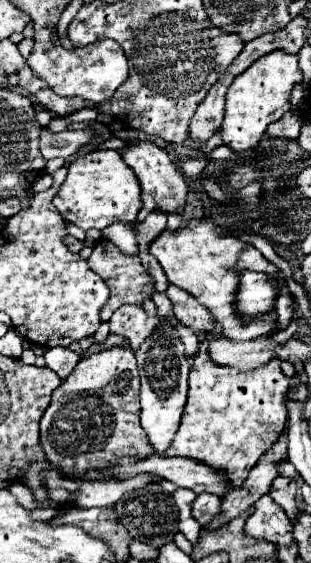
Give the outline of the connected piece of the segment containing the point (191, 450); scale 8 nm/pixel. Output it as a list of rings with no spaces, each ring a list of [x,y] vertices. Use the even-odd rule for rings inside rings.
[[[216,323],[214,333],[206,335],[202,341],[202,347],[198,355],[194,357],[192,371],[190,371],[190,391],[188,391],[188,403],[182,415],[182,425],[166,451],[166,457],[188,457],[194,461],[200,461],[216,471],[224,471],[228,475],[228,481],[232,489],[242,487],[250,469],[256,465],[256,461],[278,441],[278,433],[286,427],[288,409],[286,409],[286,391],[288,391],[288,377],[280,371],[280,361],[270,361],[270,365],[256,369],[256,373],[238,373],[236,369],[224,369],[220,365],[212,365],[210,357],[206,355],[206,341],[210,337],[218,339],[220,329]]]

